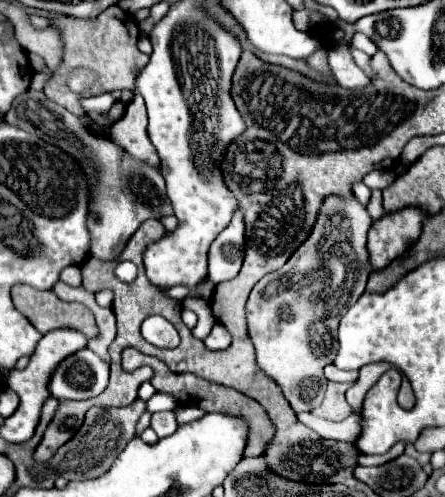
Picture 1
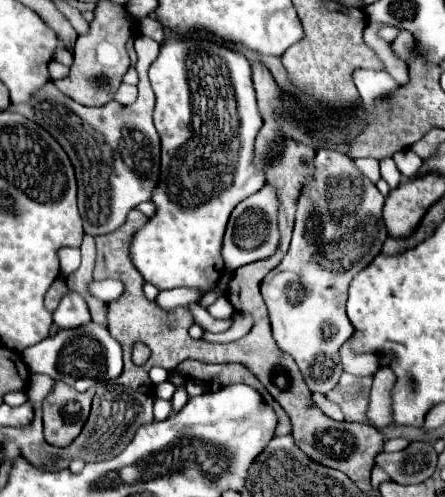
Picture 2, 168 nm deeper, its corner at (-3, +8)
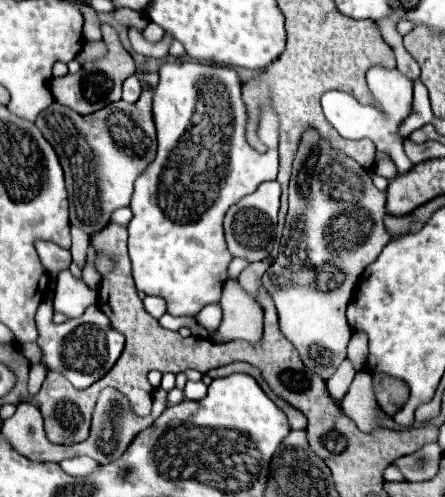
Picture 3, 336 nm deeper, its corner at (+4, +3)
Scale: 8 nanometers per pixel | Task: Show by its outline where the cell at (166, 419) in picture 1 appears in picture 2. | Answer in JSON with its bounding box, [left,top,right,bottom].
[171,388,189,414]

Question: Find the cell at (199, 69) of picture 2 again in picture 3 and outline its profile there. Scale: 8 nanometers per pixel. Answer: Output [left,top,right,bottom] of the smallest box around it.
[128,59,278,317]

